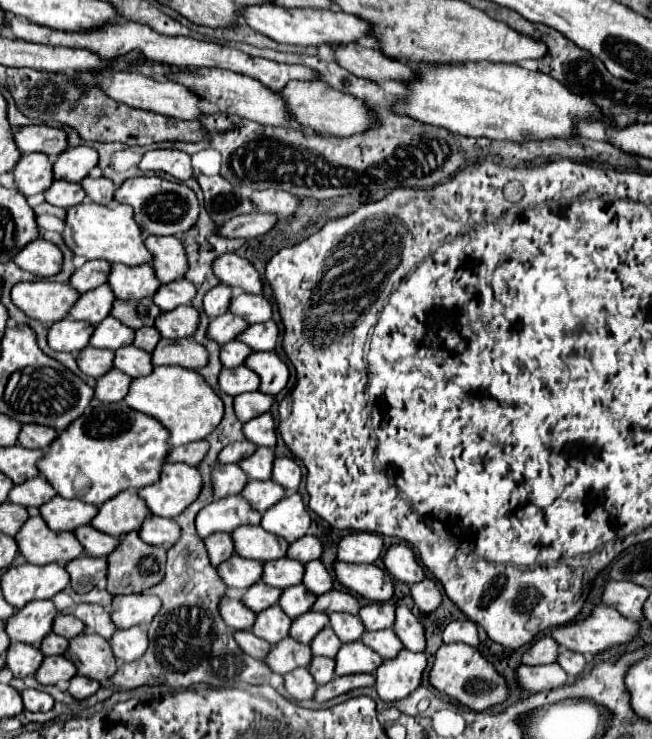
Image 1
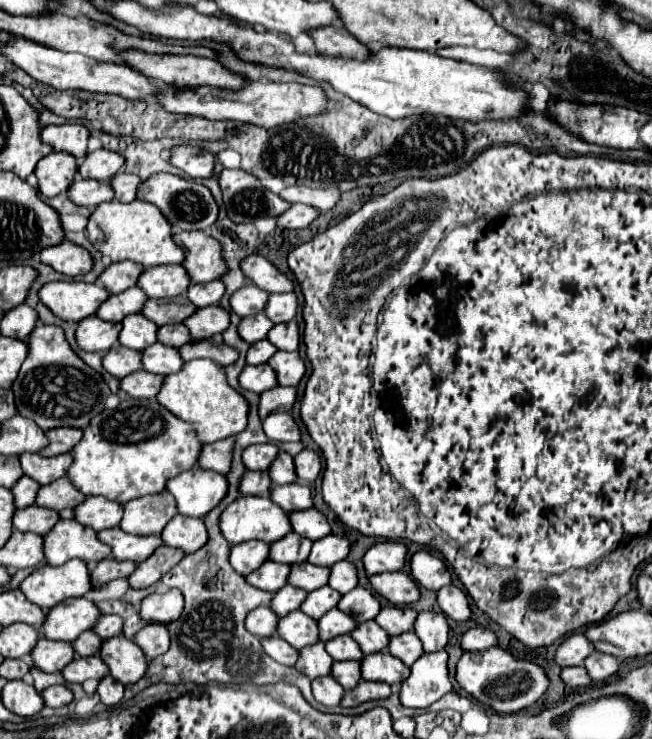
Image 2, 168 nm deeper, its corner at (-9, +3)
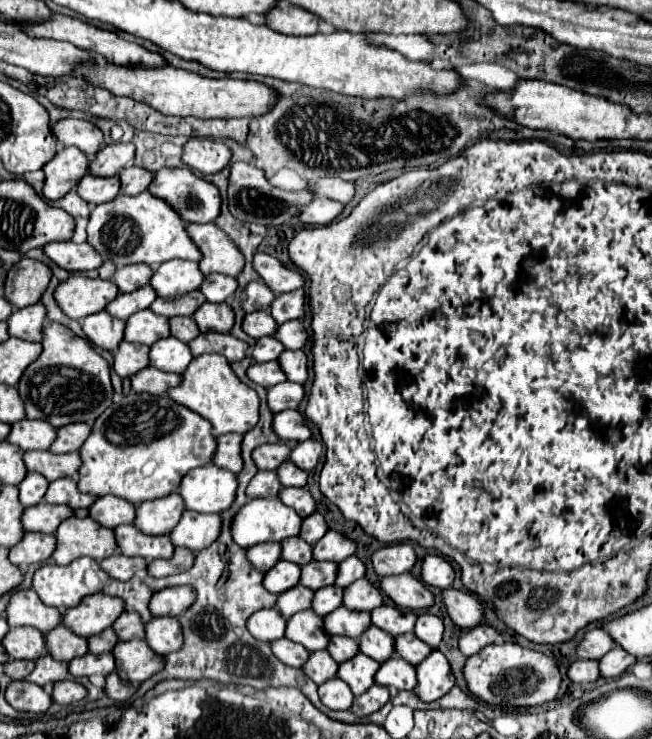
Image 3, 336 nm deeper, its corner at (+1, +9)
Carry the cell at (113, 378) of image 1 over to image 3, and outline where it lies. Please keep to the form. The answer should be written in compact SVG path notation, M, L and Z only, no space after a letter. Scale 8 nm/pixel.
M146 367L140 373L136 373L130 381L132 381L132 389L136 393L164 395L168 389L180 385L182 375L180 373L166 373L156 367Z

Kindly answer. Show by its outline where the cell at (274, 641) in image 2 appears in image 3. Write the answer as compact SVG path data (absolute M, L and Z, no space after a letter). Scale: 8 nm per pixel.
M278 639L278 641L272 641L270 645L272 645L274 655L290 667L302 667L308 661L310 651L306 651L302 645L294 643L290 639Z

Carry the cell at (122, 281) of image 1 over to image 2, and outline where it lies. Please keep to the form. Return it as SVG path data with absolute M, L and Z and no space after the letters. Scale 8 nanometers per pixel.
M160 265L160 267L150 267L142 271L138 277L138 287L148 295L156 299L166 299L166 297L176 297L184 293L190 285L190 279L184 271L182 265Z

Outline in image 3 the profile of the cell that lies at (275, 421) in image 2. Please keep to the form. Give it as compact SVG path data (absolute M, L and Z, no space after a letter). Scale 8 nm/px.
M282 411L274 415L274 431L282 439L306 441L312 437L312 429L300 411Z

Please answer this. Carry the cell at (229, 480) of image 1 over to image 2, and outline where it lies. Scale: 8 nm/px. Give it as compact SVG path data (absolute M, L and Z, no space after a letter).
M246 471L238 483L238 491L242 495L262 495L268 493L272 481L268 479L266 471Z

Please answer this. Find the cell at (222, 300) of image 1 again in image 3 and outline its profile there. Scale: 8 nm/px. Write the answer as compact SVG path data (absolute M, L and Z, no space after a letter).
M254 281L250 283L246 289L246 299L242 301L242 309L246 313L254 313L254 311L266 311L270 309L270 303L276 299L276 295L272 293L272 289L264 283L264 281Z

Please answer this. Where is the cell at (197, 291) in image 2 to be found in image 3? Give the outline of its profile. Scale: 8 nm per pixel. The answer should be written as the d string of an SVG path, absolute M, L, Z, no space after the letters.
M212 273L206 277L206 281L202 283L202 293L210 303L224 303L228 301L238 289L238 281L236 277L228 277L222 273Z

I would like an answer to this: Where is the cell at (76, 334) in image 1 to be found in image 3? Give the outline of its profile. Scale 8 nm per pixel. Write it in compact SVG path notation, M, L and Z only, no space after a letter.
M102 311L102 313L94 313L86 317L82 321L82 329L96 347L114 351L120 345L120 341L124 339L126 321L114 319L106 311Z

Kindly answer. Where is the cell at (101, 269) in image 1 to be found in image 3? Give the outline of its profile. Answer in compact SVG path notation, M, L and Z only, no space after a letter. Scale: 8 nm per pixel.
M126 265L126 267L116 269L112 281L118 285L118 289L122 293L132 293L132 291L148 285L152 273L154 271L148 265Z

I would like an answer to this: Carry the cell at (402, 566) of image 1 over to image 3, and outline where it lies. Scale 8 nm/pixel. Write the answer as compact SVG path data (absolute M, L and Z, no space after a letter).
M428 555L422 563L422 581L430 587L448 589L454 583L454 575L452 565L440 555Z

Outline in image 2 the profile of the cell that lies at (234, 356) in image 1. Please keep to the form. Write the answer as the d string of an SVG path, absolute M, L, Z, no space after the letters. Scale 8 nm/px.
M266 339L256 341L256 343L250 345L250 349L248 349L248 353L246 353L246 363L248 363L248 365L262 365L262 363L266 363L266 361L272 357L272 353L276 353L276 351L278 351L278 349L272 347L272 343L268 343Z

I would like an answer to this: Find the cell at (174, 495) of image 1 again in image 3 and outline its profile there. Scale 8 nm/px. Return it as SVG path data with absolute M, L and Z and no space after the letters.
M214 463L192 469L180 485L180 495L186 501L186 509L198 513L220 513L230 509L236 491L236 475Z

